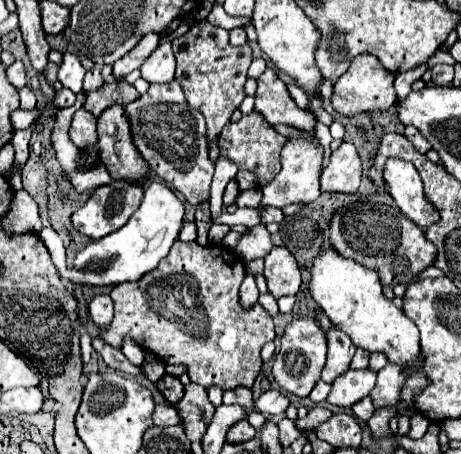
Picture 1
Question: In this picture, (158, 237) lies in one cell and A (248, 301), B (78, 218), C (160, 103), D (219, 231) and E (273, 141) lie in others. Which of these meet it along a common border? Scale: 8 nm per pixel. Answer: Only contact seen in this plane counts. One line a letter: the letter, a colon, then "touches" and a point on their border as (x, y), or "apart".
A: apart
B: touches (127, 220)
C: touches (162, 180)
D: apart
E: apart

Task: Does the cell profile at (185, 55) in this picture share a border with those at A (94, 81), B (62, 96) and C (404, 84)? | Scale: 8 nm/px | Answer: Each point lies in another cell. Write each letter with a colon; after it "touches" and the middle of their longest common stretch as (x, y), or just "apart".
A: apart
B: apart
C: apart

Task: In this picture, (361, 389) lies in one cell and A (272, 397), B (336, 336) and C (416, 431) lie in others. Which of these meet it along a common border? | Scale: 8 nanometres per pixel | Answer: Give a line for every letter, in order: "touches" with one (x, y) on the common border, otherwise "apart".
A: apart
B: touches (339, 375)
C: apart

